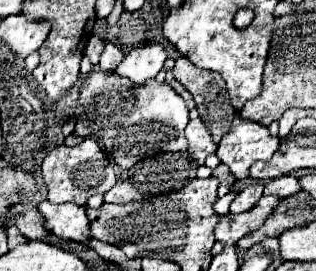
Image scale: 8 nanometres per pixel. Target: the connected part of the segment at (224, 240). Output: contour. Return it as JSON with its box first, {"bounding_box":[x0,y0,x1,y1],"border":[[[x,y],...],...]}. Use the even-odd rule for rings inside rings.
{"bounding_box":[215,196,277,246],"border":[[[261,196],[261,200],[243,214],[229,212],[225,216],[219,216],[219,222],[215,226],[215,240],[223,246],[235,246],[241,236],[257,230],[265,222],[277,202],[277,196]]]}

